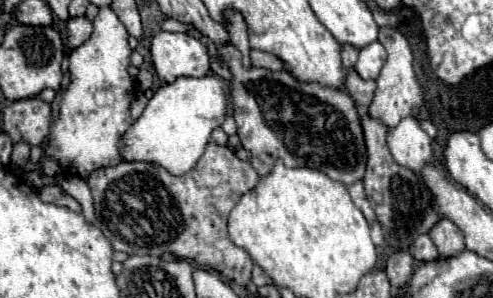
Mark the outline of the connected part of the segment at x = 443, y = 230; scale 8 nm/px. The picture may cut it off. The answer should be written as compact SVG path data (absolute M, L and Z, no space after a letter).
M441 219L431 231L429 237L433 239L433 243L439 249L441 257L453 257L459 255L465 249L465 241L463 241L463 233L461 229L449 221L449 219Z

